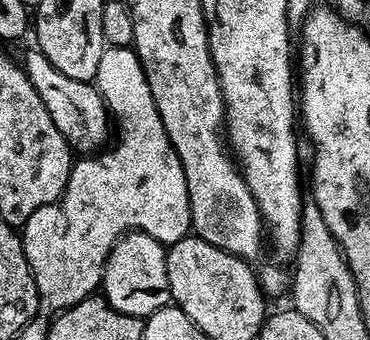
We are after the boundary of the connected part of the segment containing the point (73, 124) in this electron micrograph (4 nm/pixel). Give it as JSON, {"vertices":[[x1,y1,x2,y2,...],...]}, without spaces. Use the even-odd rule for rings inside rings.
{"vertices":[[32,47,25,55,22,68,34,91,38,91,38,99,42,99,46,111,50,111,54,127,58,127,62,139,66,139,66,143,73,151,80,155,92,155,105,148,104,140,108,137,108,125,110,129,110,114,99,89,93,82,70,79,70,75,62,75,62,71,58,71,58,67,54,67,46,59,46,55,36,47]]}

